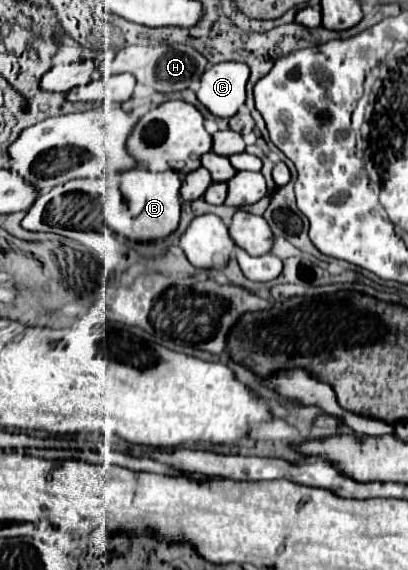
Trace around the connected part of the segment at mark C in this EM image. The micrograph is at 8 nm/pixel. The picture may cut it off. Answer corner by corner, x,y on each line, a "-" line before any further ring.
244,62
214,64
204,72
196,96
212,114
230,118
246,102
248,76
250,68

